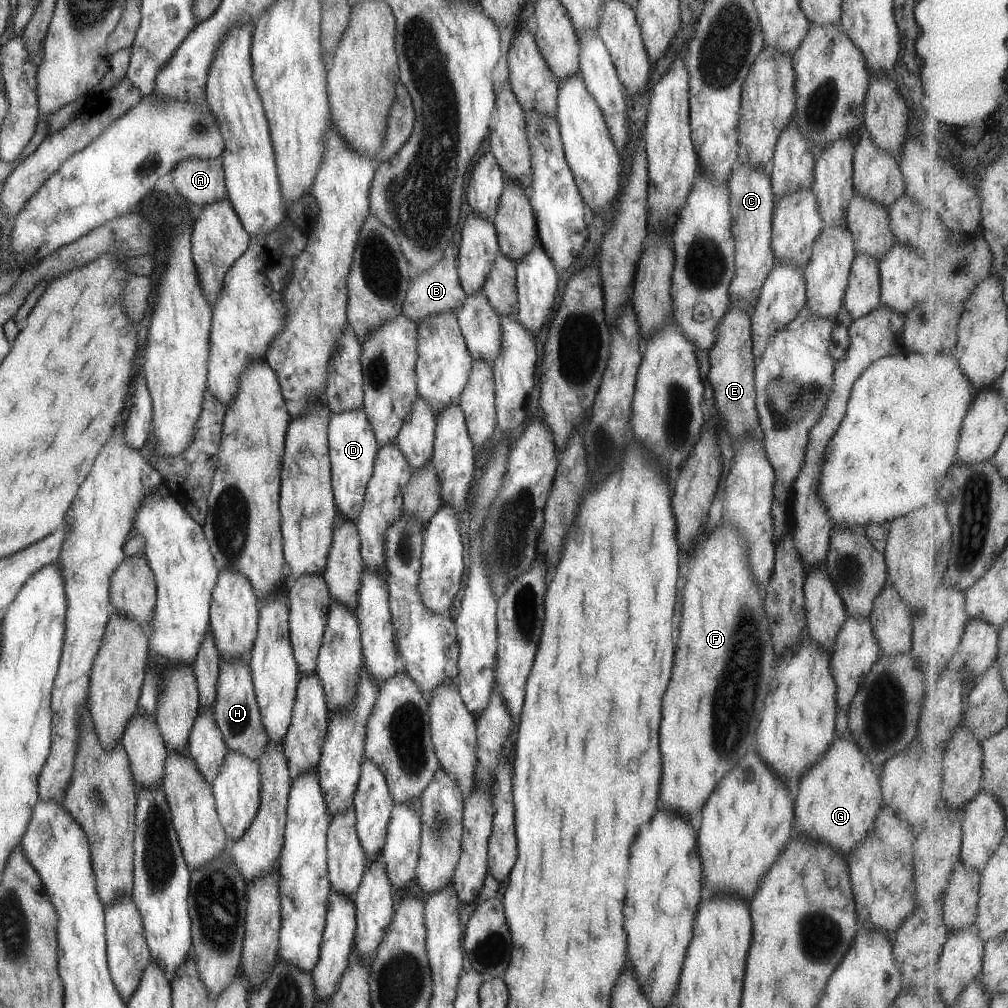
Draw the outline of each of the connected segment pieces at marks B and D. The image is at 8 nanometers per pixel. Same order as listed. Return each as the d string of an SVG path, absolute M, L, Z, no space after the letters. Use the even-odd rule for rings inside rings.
M449 254L440 258L430 270L418 274L411 279L411 285L406 293L402 314L410 318L410 322L422 322L424 318L430 318L430 314L442 314L442 312L454 312L458 314L458 308L466 300L466 293L460 284L457 261Z
M364 409L331 413L327 437L331 458L332 492L336 501L337 514L342 514L342 518L350 518L350 522L356 522L362 510L366 486L374 472L374 460L380 450L378 440Z

